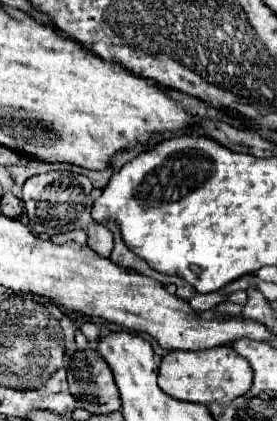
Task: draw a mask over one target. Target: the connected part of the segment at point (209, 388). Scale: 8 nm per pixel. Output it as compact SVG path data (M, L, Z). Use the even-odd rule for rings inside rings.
M219 345L203 351L181 351L181 349L169 351L159 365L159 387L169 397L203 405L209 405L213 401L229 403L235 397L247 393L251 381L253 381L253 369L249 361L237 355L231 345Z

